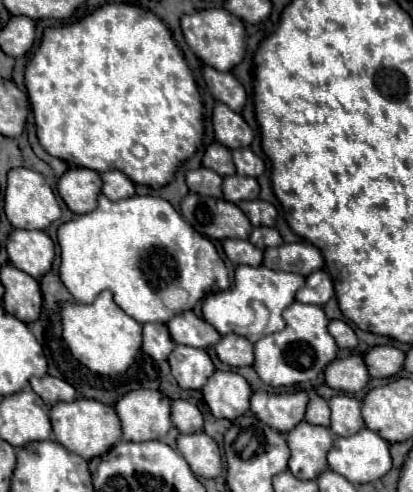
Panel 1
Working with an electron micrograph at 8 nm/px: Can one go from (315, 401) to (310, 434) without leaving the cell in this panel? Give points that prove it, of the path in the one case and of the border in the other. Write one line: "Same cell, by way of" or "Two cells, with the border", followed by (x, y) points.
Two cells, with the border (304, 420), (311, 425), (318, 425), (321, 427), (329, 428)

